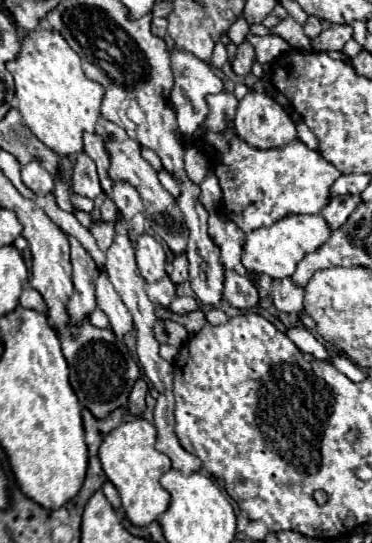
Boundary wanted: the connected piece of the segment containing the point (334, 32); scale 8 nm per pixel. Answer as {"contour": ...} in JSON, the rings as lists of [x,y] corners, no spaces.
{"contour":[[[341,24],[341,26],[331,26],[327,30],[323,30],[317,38],[311,40],[313,50],[315,52],[327,52],[327,50],[341,50],[343,44],[351,38],[353,28],[349,24]]]}

